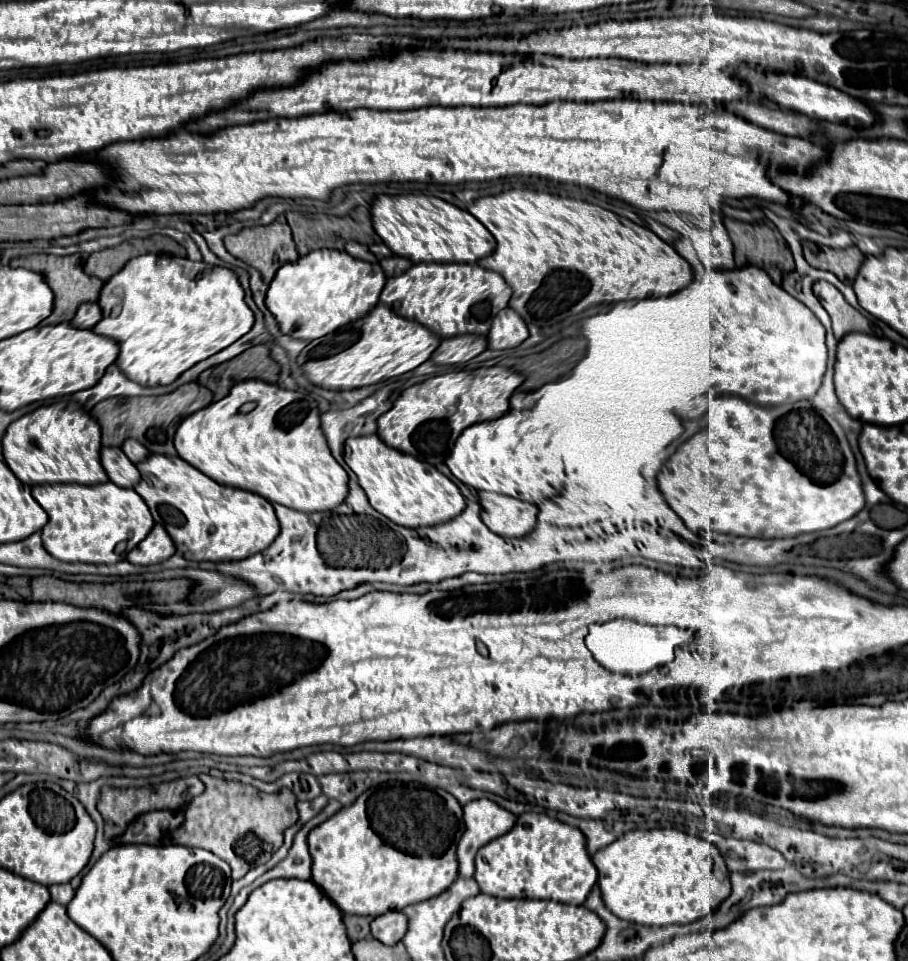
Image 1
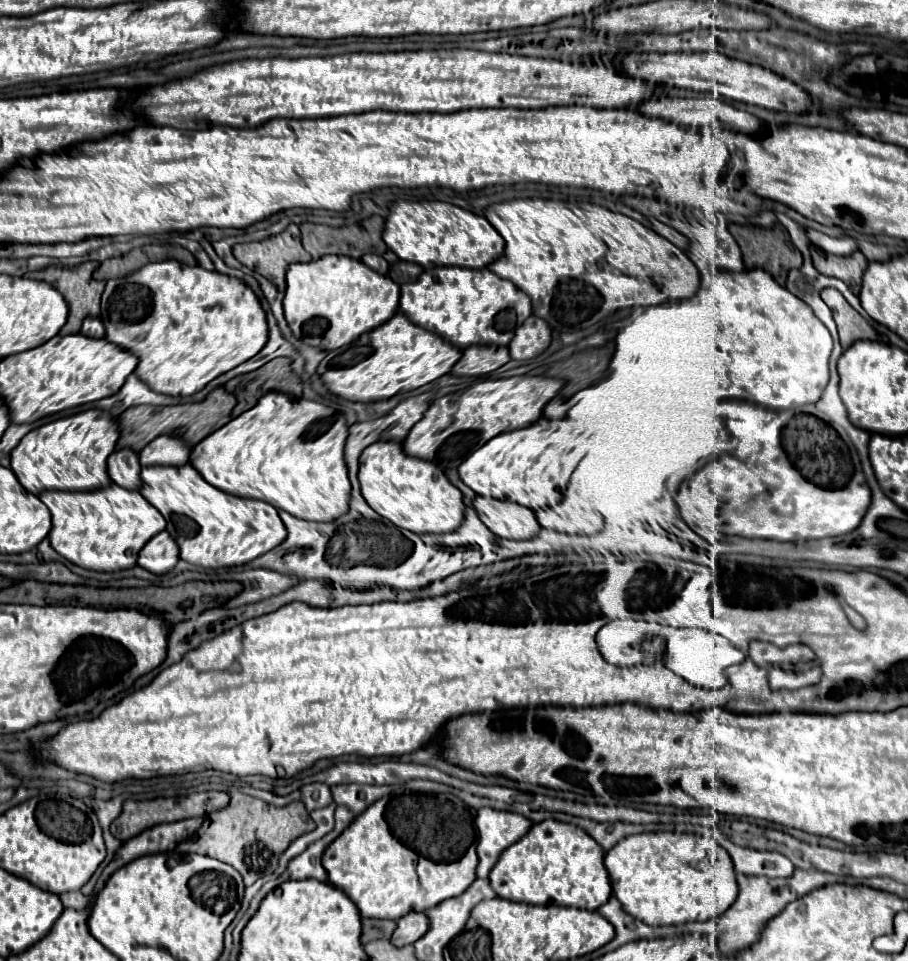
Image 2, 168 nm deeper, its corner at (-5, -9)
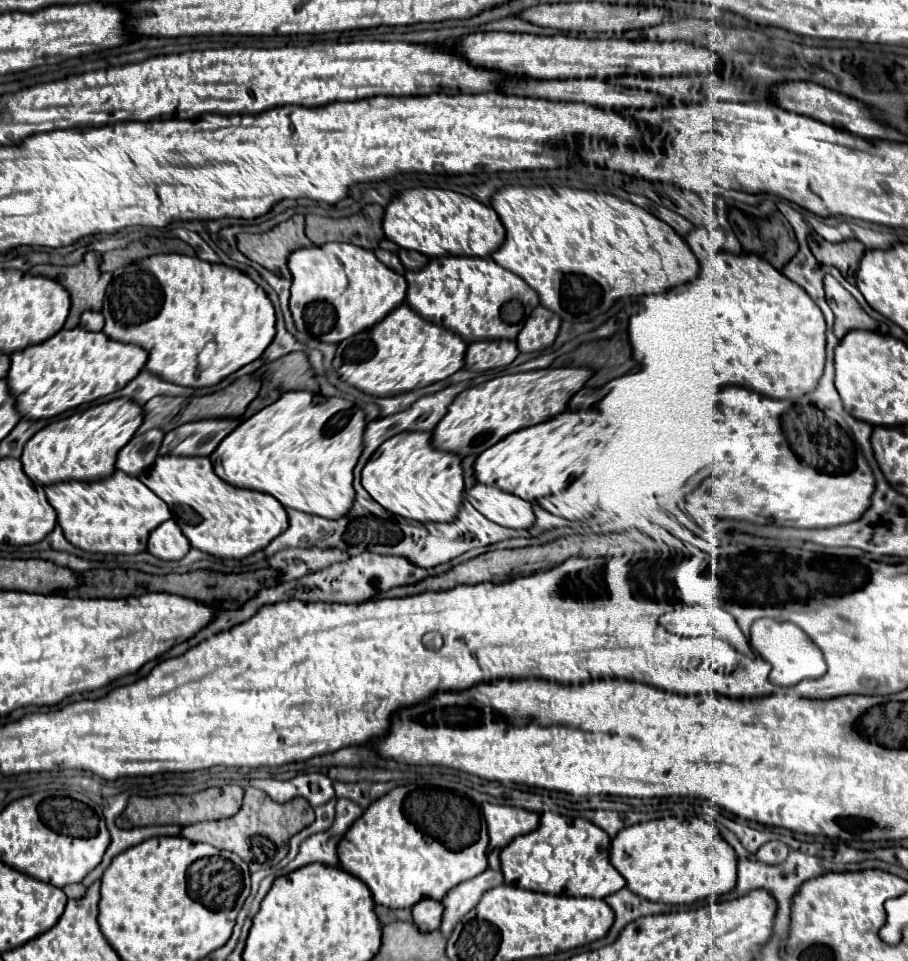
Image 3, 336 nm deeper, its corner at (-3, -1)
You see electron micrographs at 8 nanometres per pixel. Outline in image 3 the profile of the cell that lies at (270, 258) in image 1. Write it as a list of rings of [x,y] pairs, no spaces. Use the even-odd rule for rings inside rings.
[[[303,215],[297,219],[283,221],[275,225],[267,233],[251,235],[251,233],[239,233],[237,235],[237,249],[251,261],[263,265],[265,269],[277,273],[283,279],[291,279],[291,273],[287,269],[287,259],[295,249],[301,247],[313,247],[313,243],[303,233]]]

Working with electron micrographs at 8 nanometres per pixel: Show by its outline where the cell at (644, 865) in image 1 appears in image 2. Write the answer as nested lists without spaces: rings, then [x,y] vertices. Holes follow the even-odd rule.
[[[669,831],[629,835],[607,851],[605,867],[623,909],[647,925],[709,921],[725,913],[739,893],[733,861],[711,835]]]

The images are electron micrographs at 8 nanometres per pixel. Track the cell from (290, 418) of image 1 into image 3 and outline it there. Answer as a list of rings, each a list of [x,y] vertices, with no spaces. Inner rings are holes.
[[[287,391],[281,397],[247,417],[239,423],[209,455],[215,473],[235,485],[245,489],[255,489],[273,495],[283,507],[297,511],[339,519],[343,517],[355,499],[353,491],[353,467],[361,455],[361,435],[365,429],[365,413],[351,401],[339,397],[321,399],[317,393],[309,391]]]

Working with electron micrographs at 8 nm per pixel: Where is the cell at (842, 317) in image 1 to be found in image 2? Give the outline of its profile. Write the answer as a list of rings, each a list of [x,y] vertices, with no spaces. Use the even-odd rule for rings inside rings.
[[[823,289],[821,299],[829,305],[833,311],[833,319],[837,323],[839,339],[843,349],[847,349],[851,343],[859,339],[877,339],[877,331],[863,319],[837,289]]]

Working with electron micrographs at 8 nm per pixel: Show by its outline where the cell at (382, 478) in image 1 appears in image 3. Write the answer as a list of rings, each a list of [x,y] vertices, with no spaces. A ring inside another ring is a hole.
[[[399,433],[373,453],[361,471],[361,485],[387,511],[413,521],[453,521],[463,501],[461,457],[431,447],[431,433]]]

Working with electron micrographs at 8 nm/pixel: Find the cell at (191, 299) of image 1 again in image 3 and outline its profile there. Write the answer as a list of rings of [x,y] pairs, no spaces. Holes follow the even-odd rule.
[[[179,253],[151,255],[117,271],[107,287],[101,313],[105,315],[103,333],[107,337],[143,347],[149,353],[145,369],[183,387],[219,383],[239,367],[255,361],[275,335],[275,309],[265,291],[249,275],[221,263],[207,263]]]

